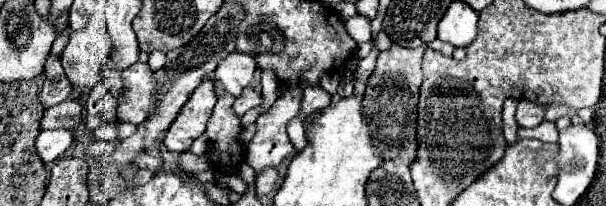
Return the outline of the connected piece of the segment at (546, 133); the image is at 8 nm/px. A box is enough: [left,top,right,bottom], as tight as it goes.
[517,121,559,143]

